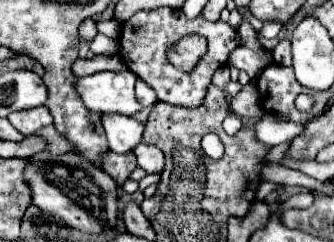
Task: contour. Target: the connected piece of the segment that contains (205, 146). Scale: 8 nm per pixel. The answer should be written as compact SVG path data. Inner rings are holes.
M214 133L203 136L201 147L202 150L205 151L205 155L211 157L211 159L221 159L224 155L224 146L220 138Z

